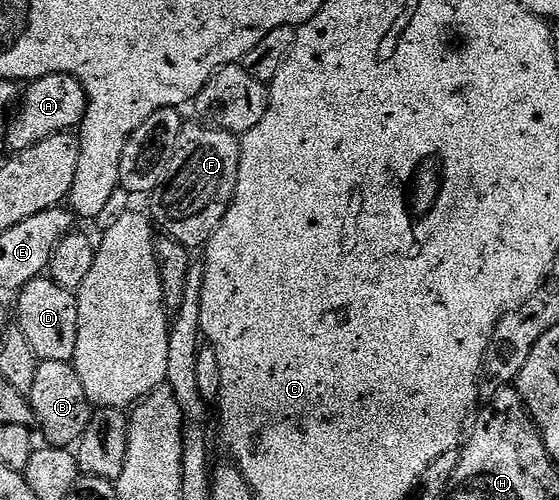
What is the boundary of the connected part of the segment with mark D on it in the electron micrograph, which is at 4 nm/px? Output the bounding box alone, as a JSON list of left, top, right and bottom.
[18,278,78,362]

